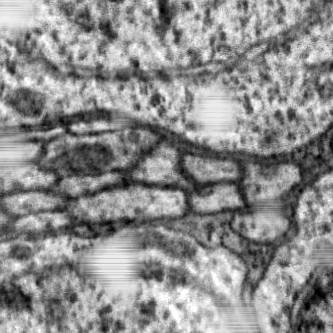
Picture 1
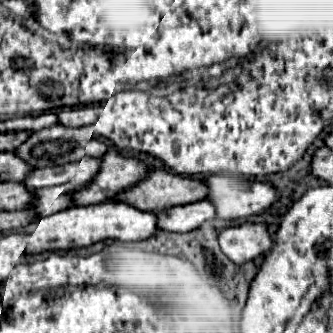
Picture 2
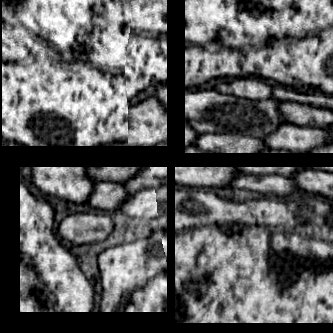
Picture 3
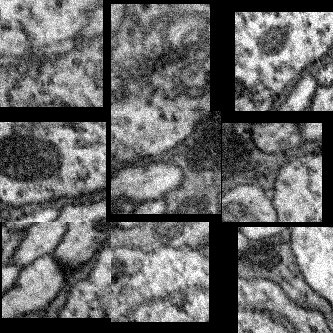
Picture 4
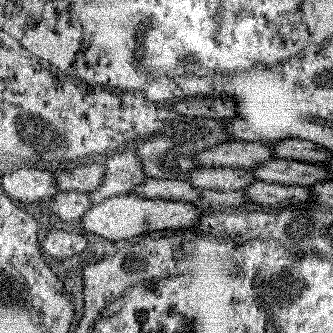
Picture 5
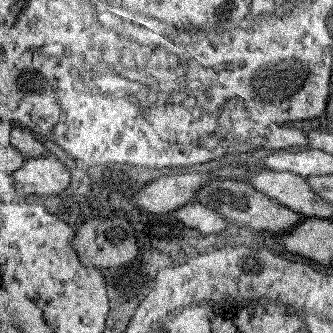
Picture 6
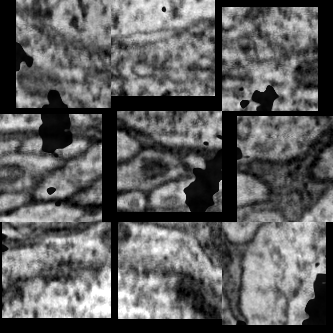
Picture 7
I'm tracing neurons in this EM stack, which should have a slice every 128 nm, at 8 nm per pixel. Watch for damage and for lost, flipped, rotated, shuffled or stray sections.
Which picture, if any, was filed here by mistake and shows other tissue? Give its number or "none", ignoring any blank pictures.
none

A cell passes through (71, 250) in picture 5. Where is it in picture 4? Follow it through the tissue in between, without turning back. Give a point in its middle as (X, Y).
(242, 215)

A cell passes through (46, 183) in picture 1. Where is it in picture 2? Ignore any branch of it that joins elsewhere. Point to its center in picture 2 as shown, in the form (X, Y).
(4, 167)

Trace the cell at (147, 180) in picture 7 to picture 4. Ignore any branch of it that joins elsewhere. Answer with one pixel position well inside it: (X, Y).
(85, 232)

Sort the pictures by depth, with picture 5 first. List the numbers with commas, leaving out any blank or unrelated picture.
5, 3, 1, 2, 7, 6, 4

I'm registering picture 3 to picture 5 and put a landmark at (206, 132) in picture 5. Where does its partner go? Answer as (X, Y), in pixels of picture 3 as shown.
(230, 112)

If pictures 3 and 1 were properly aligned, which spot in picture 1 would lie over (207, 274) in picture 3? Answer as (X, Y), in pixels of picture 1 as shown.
(132, 305)

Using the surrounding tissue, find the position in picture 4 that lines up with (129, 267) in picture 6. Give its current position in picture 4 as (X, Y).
(266, 232)

